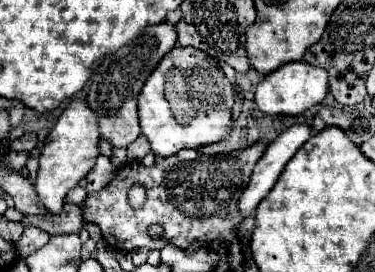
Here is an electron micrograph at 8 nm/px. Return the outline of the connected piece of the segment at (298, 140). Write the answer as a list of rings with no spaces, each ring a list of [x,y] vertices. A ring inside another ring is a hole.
[[[294,125],[294,127],[286,129],[272,145],[268,145],[268,149],[264,151],[264,157],[254,167],[252,179],[238,203],[238,207],[244,215],[254,215],[254,209],[274,187],[274,183],[278,181],[288,159],[304,145],[304,141],[310,135],[312,135],[312,129],[308,125]]]

